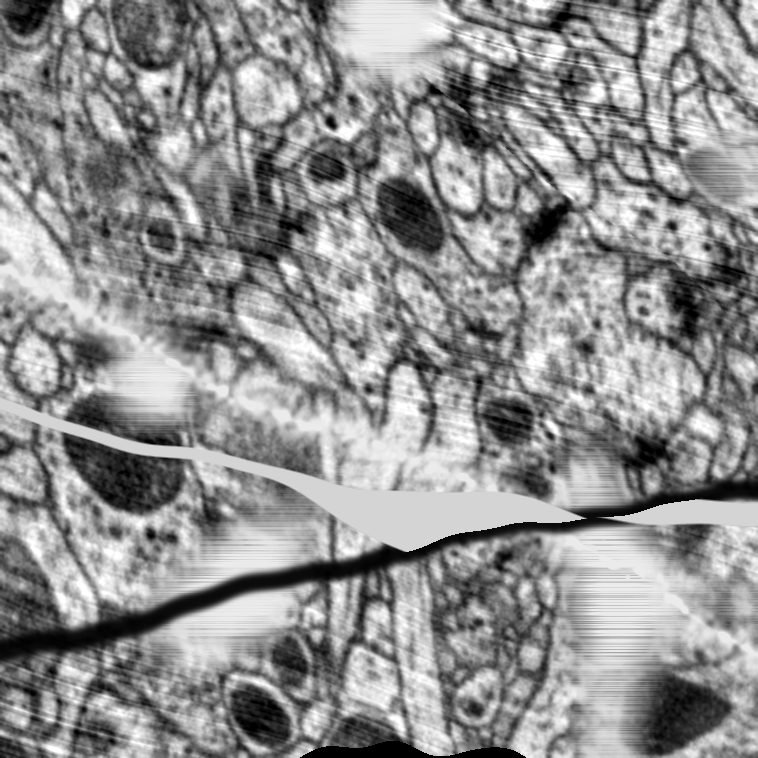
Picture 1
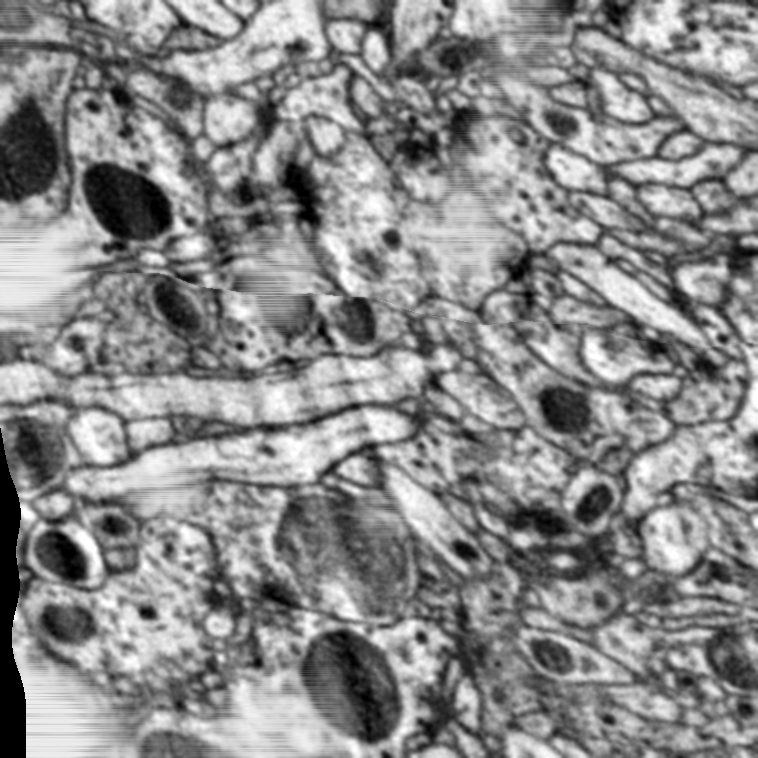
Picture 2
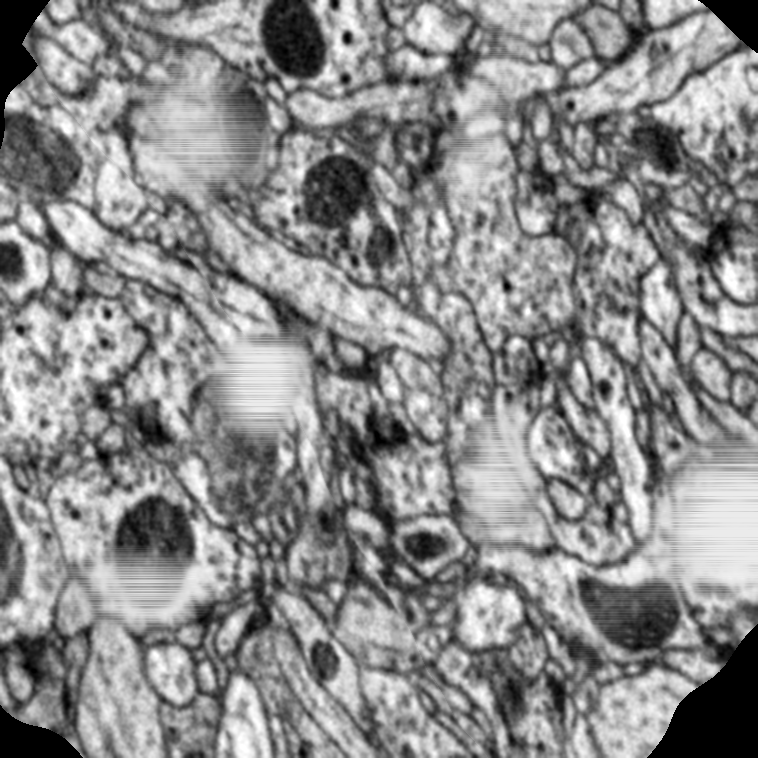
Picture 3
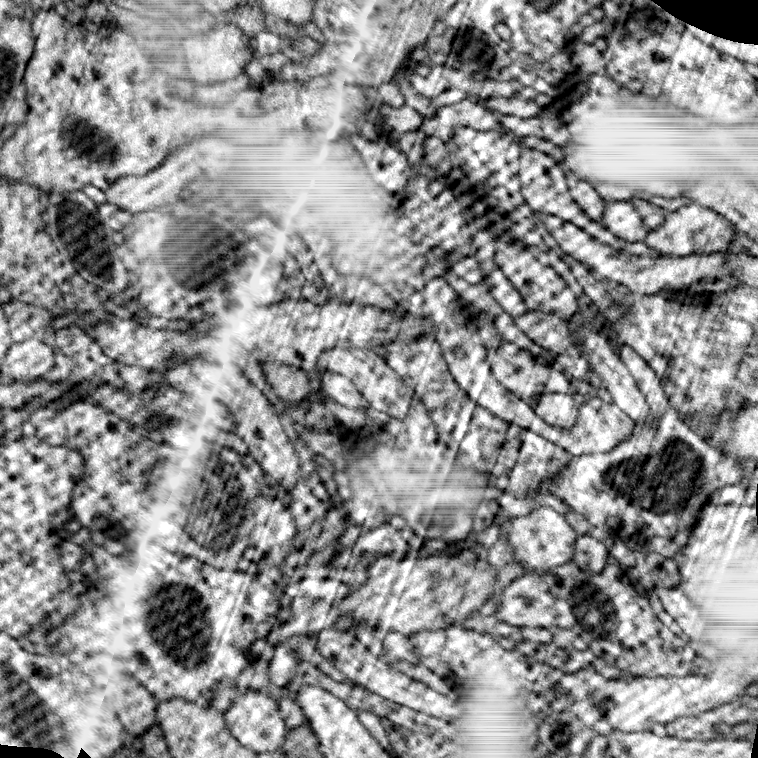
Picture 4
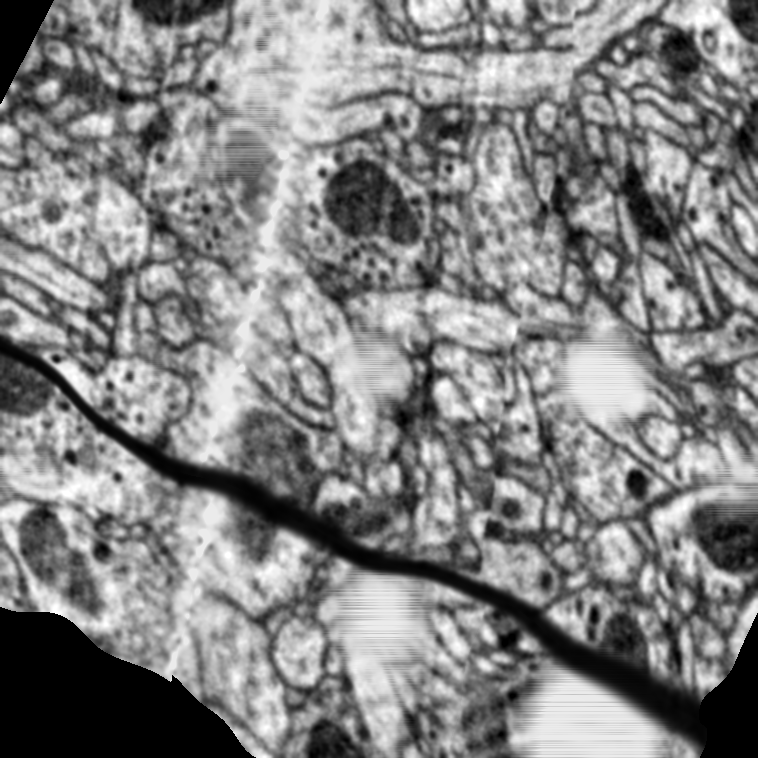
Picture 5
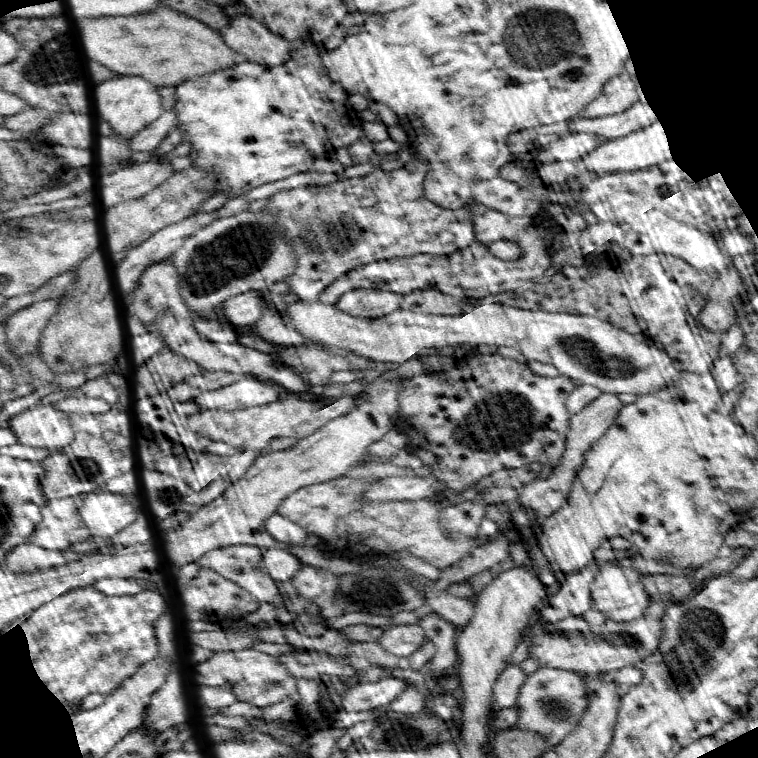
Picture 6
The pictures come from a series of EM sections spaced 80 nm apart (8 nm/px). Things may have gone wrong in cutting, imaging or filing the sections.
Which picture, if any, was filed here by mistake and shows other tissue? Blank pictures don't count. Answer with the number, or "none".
none

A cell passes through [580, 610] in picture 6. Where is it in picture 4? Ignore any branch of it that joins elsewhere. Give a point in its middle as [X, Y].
[210, 96]

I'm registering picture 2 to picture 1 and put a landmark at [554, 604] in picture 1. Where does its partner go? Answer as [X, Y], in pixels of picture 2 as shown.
[139, 252]

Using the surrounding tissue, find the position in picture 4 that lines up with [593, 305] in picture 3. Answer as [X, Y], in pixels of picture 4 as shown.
[483, 220]

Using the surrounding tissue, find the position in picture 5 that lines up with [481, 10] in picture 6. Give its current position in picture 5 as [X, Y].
[26, 442]

